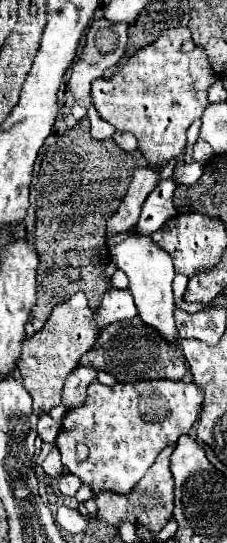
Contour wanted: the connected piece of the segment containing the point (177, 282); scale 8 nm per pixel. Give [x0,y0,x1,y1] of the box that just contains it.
[172,274,205,313]

